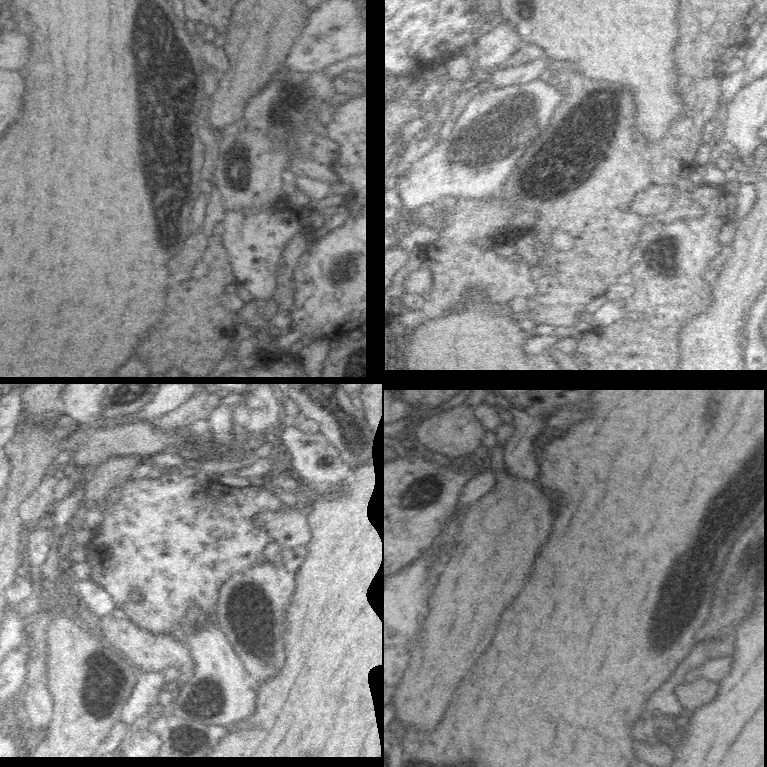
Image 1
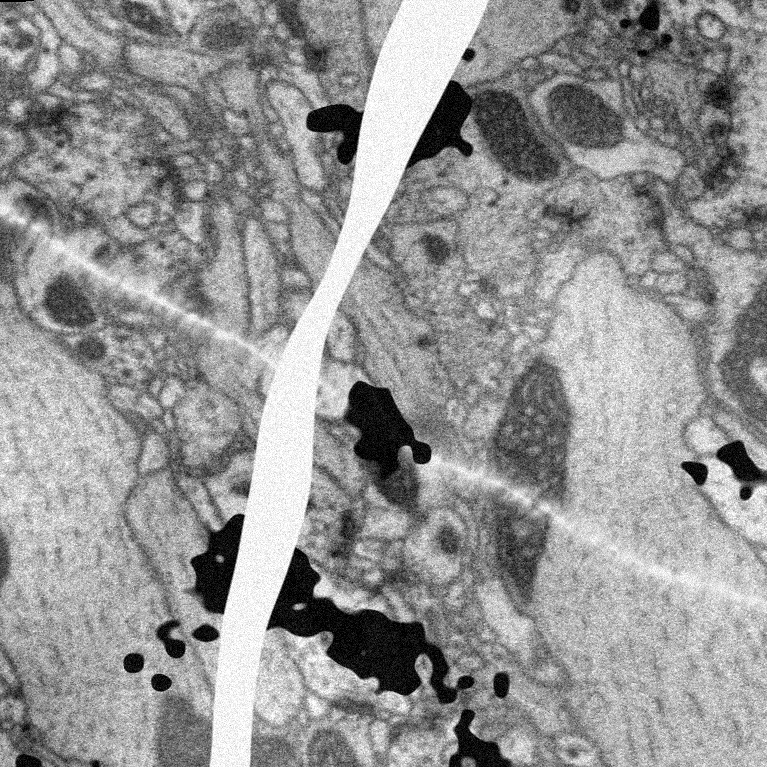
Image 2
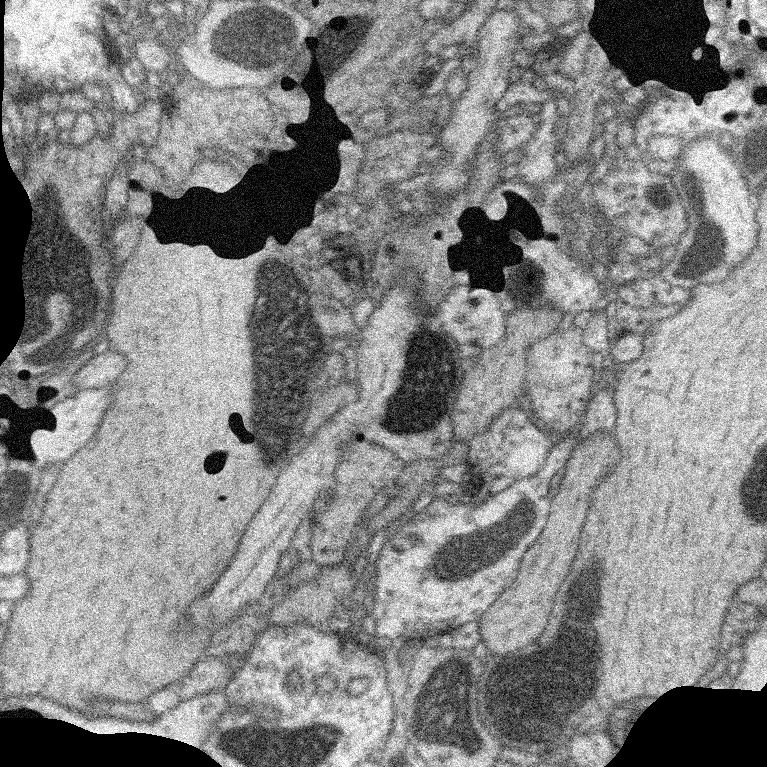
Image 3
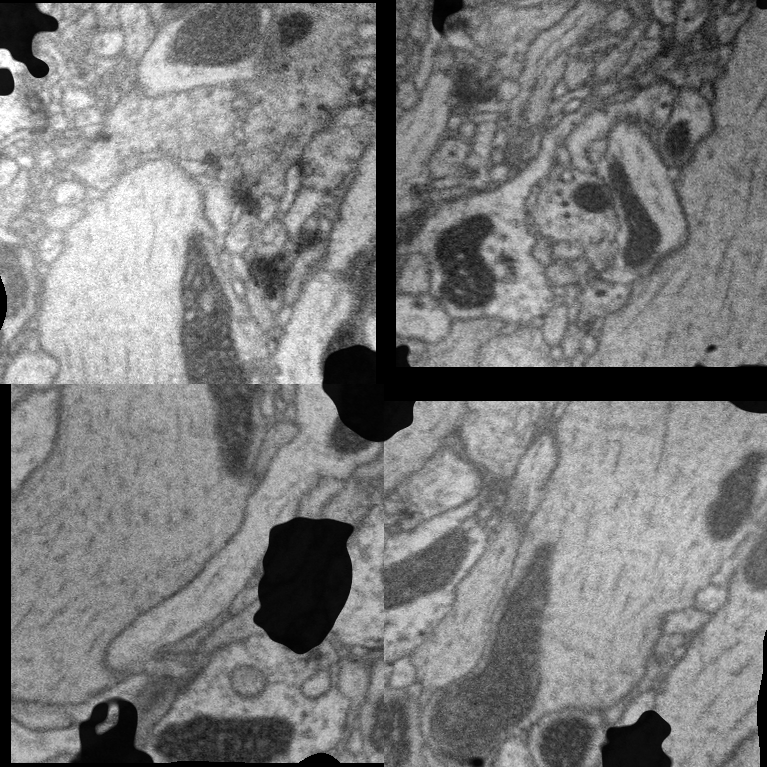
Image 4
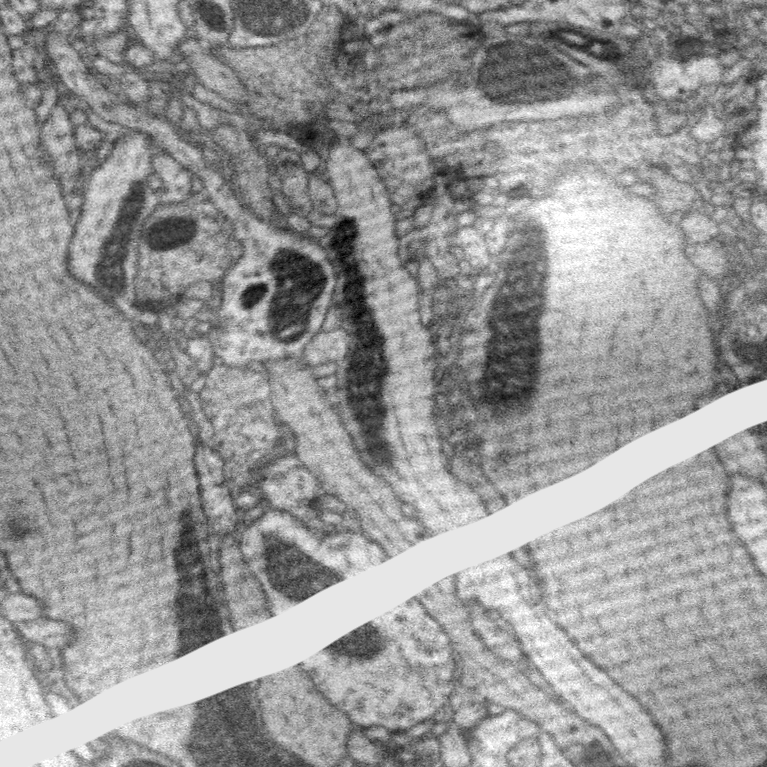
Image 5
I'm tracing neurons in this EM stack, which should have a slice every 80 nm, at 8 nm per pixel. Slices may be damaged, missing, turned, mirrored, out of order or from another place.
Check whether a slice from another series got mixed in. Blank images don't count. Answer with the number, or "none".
none

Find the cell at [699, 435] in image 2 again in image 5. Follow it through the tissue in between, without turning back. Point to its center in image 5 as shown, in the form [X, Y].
[741, 451]

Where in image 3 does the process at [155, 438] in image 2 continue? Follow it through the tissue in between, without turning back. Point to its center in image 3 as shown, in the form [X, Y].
[601, 415]

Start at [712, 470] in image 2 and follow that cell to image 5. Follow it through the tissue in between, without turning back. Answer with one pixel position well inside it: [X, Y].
[757, 520]

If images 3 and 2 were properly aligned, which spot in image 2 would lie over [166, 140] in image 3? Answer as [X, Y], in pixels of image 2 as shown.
[657, 234]

